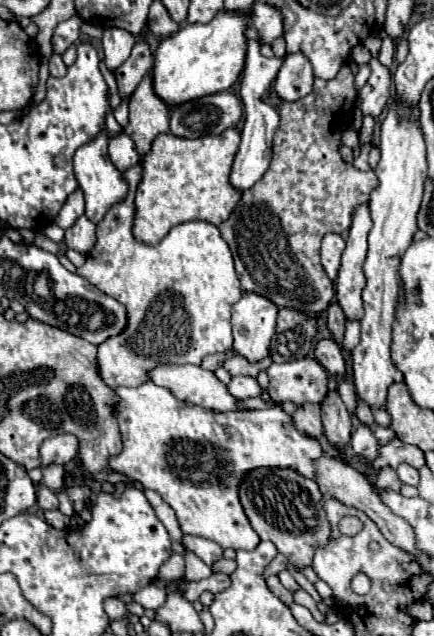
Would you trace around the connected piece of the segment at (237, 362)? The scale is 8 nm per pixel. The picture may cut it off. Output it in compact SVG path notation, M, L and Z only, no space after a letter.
M235 355L233 359L225 361L223 367L225 367L231 375L251 375L251 377L257 377L257 373L259 373L261 369L269 369L271 363L273 363L271 357L265 357L265 359L257 361L257 363L249 363L245 357Z

